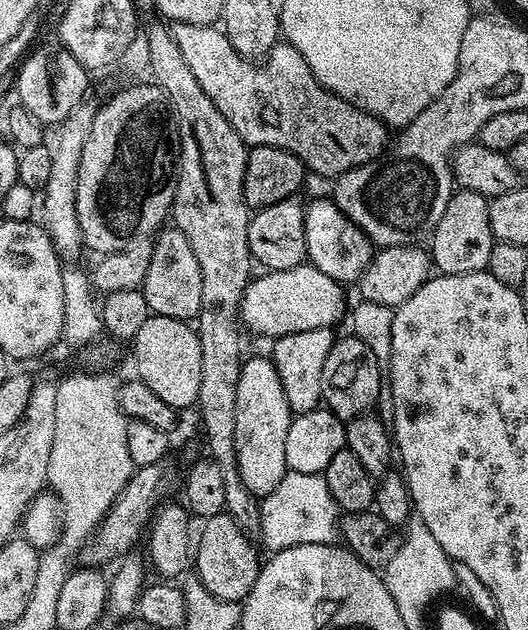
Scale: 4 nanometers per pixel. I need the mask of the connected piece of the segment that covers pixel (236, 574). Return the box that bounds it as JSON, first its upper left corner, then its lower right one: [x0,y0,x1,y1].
[194,511,262,602]

